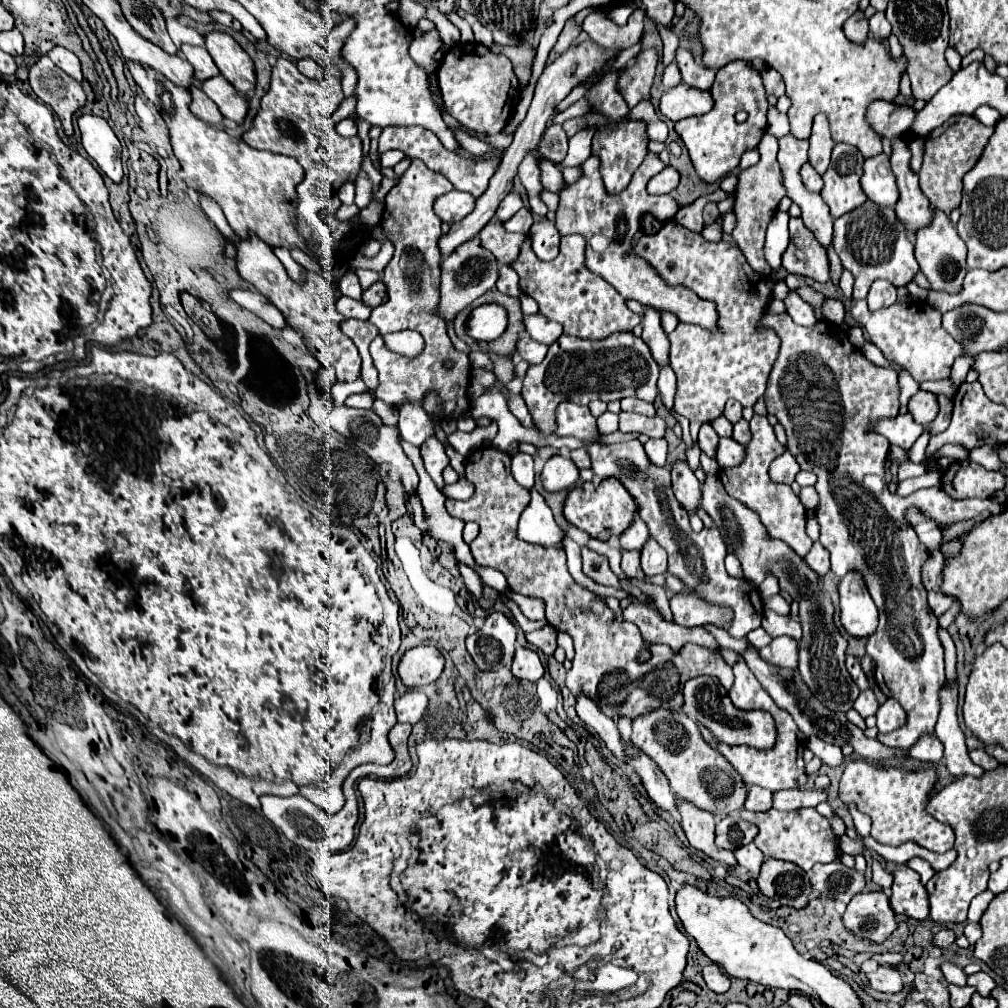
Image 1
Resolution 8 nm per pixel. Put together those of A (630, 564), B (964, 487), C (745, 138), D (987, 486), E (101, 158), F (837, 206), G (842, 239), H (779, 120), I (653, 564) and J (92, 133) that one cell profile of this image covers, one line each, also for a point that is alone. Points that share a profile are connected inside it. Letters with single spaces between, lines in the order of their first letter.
A
B D
C
E J
F
G
H
I

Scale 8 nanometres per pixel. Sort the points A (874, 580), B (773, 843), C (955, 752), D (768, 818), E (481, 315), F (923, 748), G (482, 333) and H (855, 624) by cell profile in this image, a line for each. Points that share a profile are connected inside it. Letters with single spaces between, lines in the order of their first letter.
A
B D
C
E G
F
H

